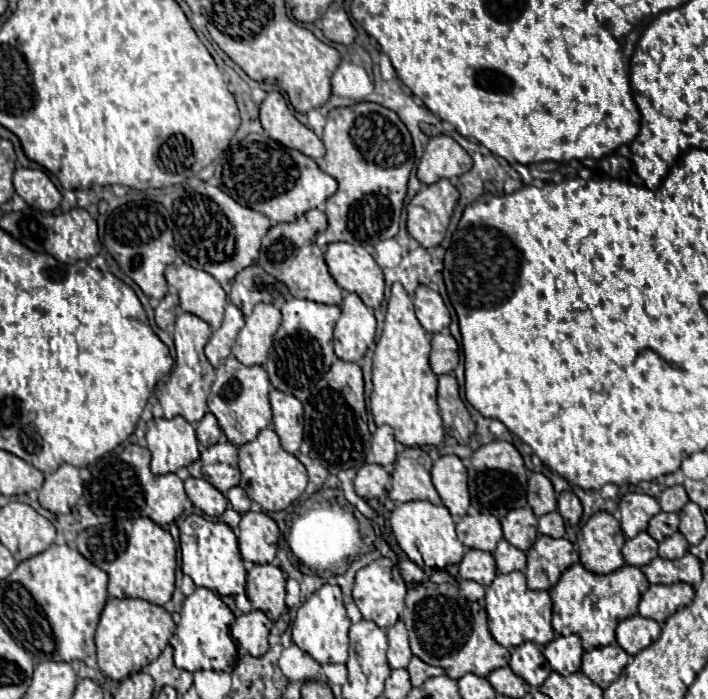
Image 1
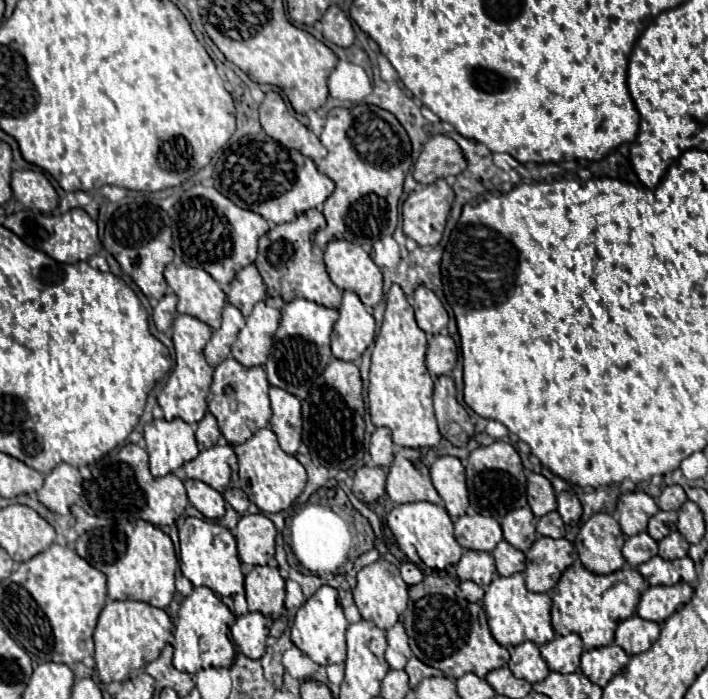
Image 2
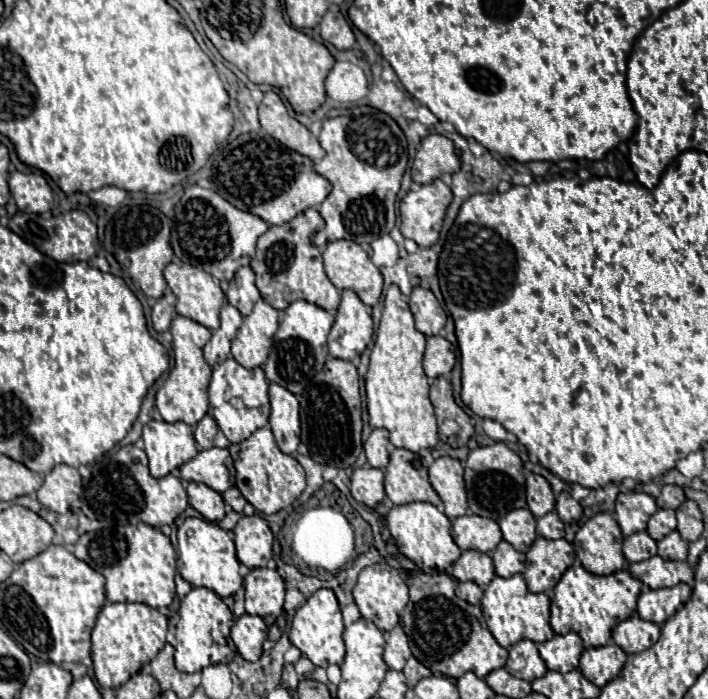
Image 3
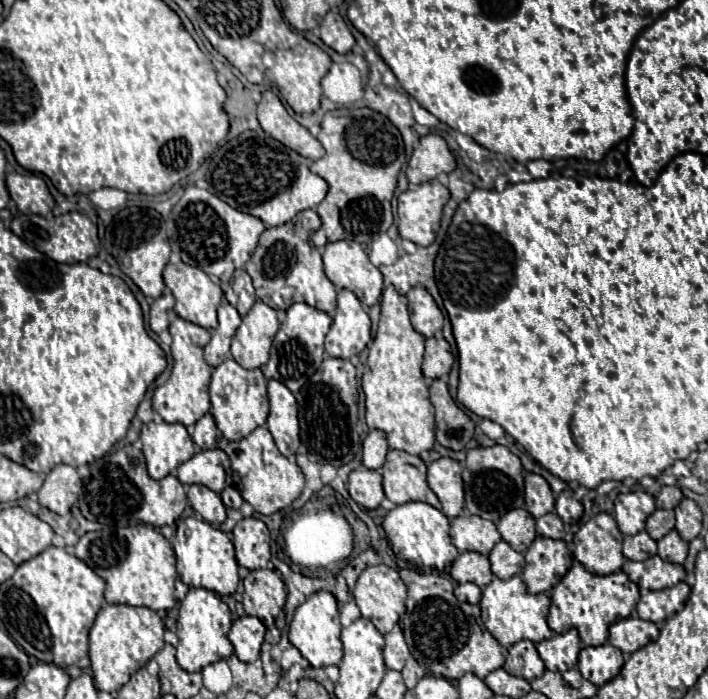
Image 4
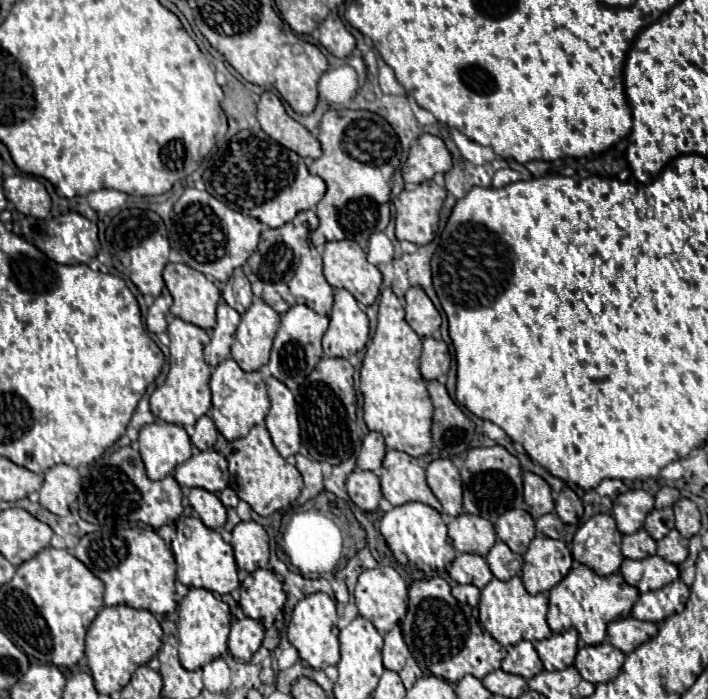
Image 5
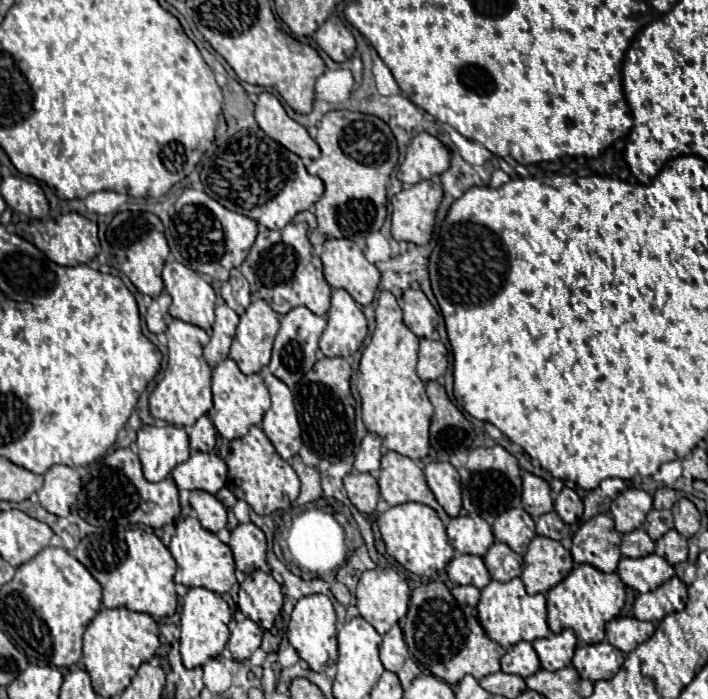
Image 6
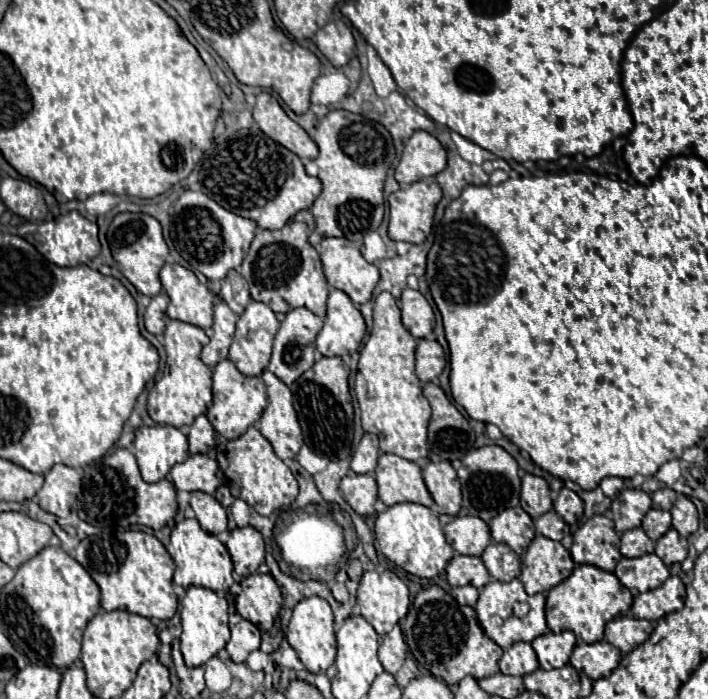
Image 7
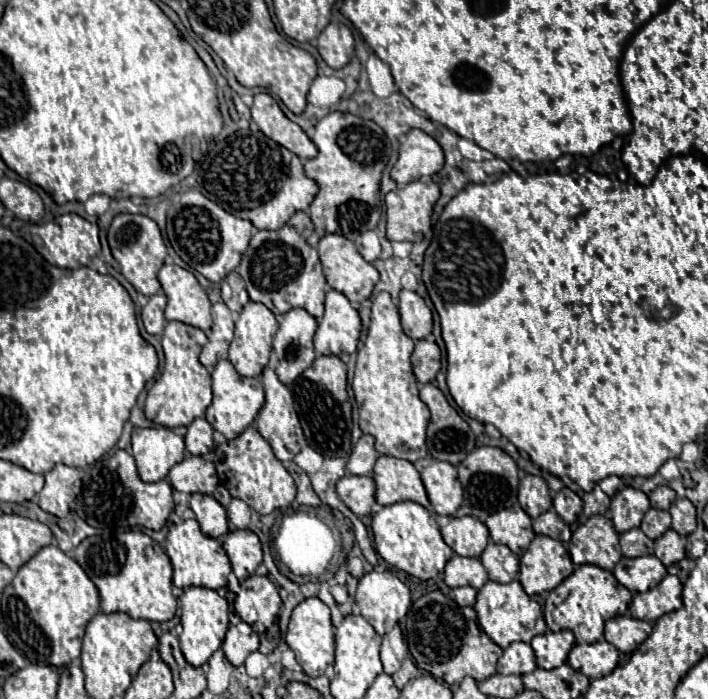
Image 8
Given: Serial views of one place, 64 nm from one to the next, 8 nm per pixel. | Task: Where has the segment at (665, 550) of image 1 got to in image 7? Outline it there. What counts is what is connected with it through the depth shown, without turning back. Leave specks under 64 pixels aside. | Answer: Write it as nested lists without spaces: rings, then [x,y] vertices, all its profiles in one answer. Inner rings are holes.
[[[670,528],[658,542],[656,542],[656,556],[664,560],[664,564],[676,564],[682,562],[688,554],[688,542],[682,538],[674,528]]]

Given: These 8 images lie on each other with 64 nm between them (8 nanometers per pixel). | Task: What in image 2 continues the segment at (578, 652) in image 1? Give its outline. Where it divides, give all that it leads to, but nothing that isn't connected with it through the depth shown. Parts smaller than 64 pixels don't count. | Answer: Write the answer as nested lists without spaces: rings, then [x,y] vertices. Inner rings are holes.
[[[578,634],[568,636],[556,636],[554,640],[540,644],[540,654],[546,660],[548,668],[560,674],[576,672],[580,666],[580,656],[584,652],[582,640]]]

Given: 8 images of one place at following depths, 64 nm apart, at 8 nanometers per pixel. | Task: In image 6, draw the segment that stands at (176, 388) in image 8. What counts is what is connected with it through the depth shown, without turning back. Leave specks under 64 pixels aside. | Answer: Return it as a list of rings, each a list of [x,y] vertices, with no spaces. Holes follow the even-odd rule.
[[[172,320],[166,330],[168,338],[168,368],[164,378],[156,384],[150,394],[150,414],[158,420],[164,420],[174,426],[192,426],[200,416],[208,414],[212,408],[212,390],[210,376],[212,368],[202,358],[202,348],[208,344],[208,334],[188,322]]]

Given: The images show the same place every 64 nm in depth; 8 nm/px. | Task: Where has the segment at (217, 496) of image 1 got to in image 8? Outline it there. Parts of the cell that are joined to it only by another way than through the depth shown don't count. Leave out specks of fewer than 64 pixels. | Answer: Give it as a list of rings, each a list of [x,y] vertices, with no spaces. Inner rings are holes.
[[[192,494],[190,498],[190,508],[196,514],[196,520],[200,524],[200,530],[206,536],[212,538],[220,538],[224,534],[228,534],[228,518],[226,518],[226,510],[212,498],[206,494]]]

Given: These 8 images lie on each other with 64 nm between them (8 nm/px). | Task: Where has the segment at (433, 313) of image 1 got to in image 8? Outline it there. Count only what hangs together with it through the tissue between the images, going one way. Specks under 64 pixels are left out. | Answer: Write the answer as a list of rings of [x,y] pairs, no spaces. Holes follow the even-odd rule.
[[[402,290],[398,310],[402,318],[402,328],[412,340],[422,340],[432,332],[432,312],[416,292]]]

